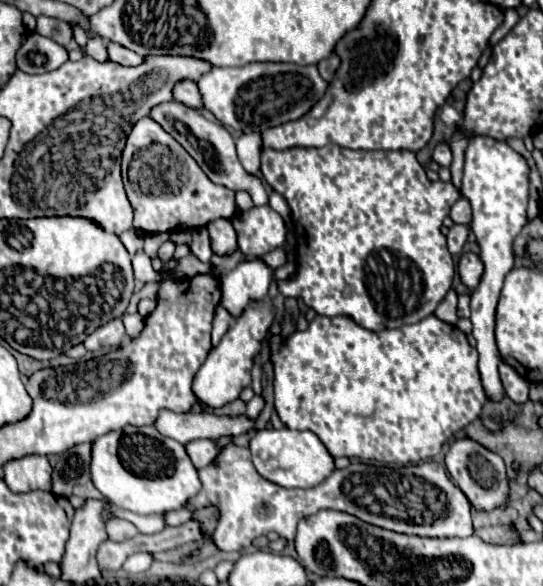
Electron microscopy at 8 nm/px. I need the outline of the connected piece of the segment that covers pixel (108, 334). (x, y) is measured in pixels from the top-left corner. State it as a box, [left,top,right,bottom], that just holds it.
[84,319,126,351]

